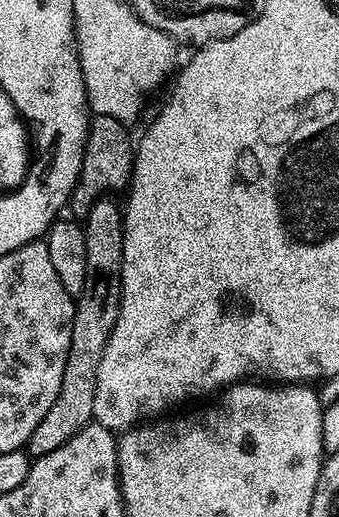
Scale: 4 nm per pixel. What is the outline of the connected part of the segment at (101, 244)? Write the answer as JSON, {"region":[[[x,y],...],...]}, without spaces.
{"region":[[[104,197],[89,209],[82,229],[85,239],[85,285],[78,298],[75,299],[75,316],[73,317],[73,337],[69,337],[69,357],[65,357],[65,374],[61,377],[61,393],[57,401],[53,401],[53,409],[45,413],[41,425],[29,433],[26,452],[32,457],[45,453],[53,453],[53,449],[61,449],[65,441],[77,437],[85,425],[95,418],[93,413],[93,397],[97,397],[97,369],[101,365],[101,357],[105,357],[105,345],[109,345],[109,337],[113,333],[113,325],[117,325],[117,313],[123,296],[123,211],[114,203],[114,198]]]}

